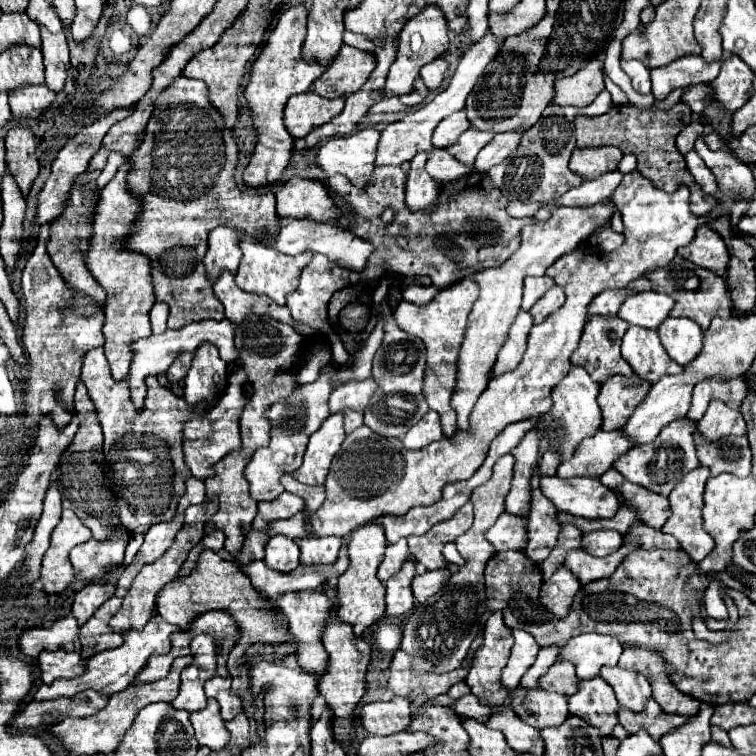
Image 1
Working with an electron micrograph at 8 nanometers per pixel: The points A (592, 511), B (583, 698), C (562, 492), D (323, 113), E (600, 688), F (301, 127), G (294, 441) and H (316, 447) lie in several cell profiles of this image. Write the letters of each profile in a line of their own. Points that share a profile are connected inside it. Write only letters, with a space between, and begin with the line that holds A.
A C
B E
D F
G
H

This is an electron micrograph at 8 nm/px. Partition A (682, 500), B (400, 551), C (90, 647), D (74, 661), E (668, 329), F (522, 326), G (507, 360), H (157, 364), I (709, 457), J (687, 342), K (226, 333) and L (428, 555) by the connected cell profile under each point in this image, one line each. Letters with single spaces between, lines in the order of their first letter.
A
B
C
D
E J
F G
H K
I
L

